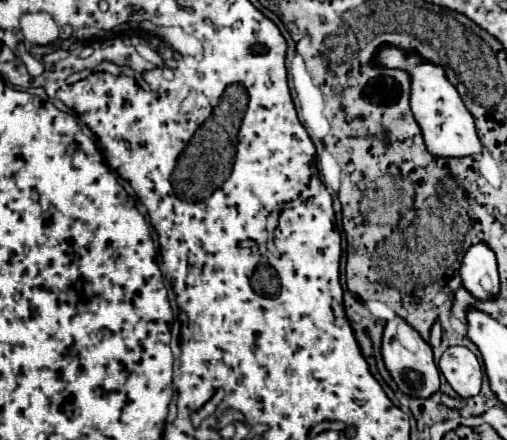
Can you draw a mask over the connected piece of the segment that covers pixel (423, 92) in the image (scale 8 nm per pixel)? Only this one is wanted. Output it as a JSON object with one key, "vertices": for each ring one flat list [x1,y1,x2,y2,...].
{"vertices":[[381,47,377,55,377,63,387,69,405,69,411,79,411,111,423,131,423,139,427,149,439,157,467,157,473,153,481,153,483,145,477,137,475,123,467,107,463,105,457,89,447,81,447,73,441,65,419,57,415,51,399,49,399,47]]}

